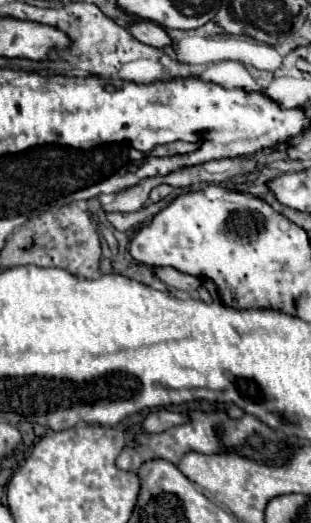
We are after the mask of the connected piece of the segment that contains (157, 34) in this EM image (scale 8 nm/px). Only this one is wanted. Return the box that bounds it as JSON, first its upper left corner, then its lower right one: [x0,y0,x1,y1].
[128,20,172,48]

